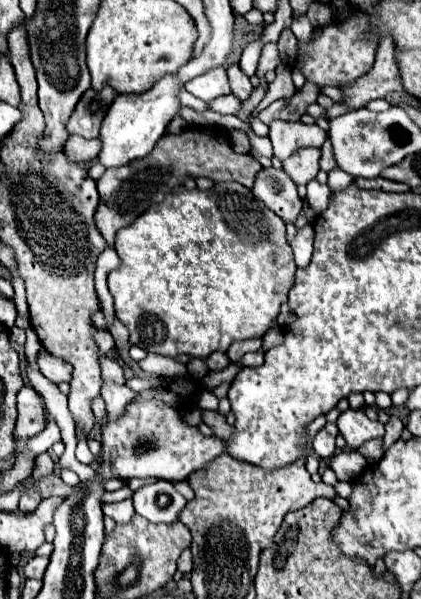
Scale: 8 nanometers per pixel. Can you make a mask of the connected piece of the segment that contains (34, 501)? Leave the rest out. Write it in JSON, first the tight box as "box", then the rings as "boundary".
{"box":[20,488,42,512],"boundary":[[[35,488],[22,490],[20,494],[20,510],[22,512],[34,512],[34,508],[37,508],[41,501],[42,498]]]}

